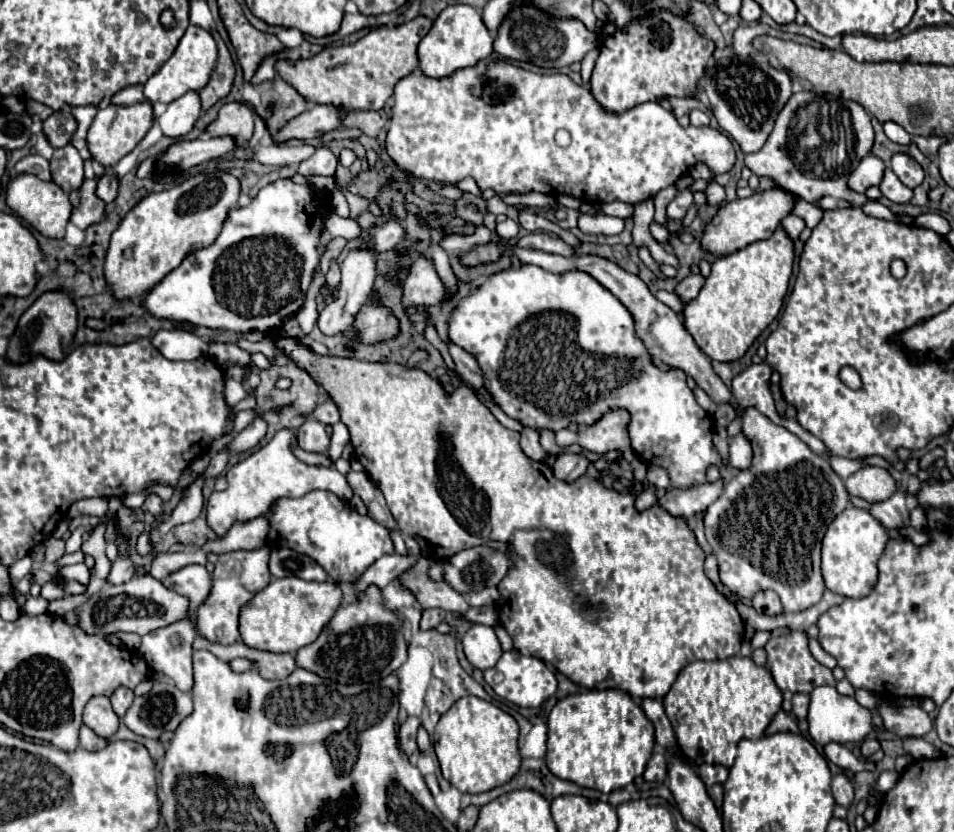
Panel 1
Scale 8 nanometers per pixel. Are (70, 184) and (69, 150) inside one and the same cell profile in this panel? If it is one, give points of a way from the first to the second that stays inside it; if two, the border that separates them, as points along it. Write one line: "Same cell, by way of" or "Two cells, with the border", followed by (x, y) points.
Same cell, by way of (79, 172)

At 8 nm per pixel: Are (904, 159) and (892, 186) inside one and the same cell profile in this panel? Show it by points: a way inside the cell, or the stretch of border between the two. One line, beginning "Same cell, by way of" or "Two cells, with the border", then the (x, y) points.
Two cells, with the border (888, 167), (893, 169), (897, 178), (905, 186), (913, 189)

